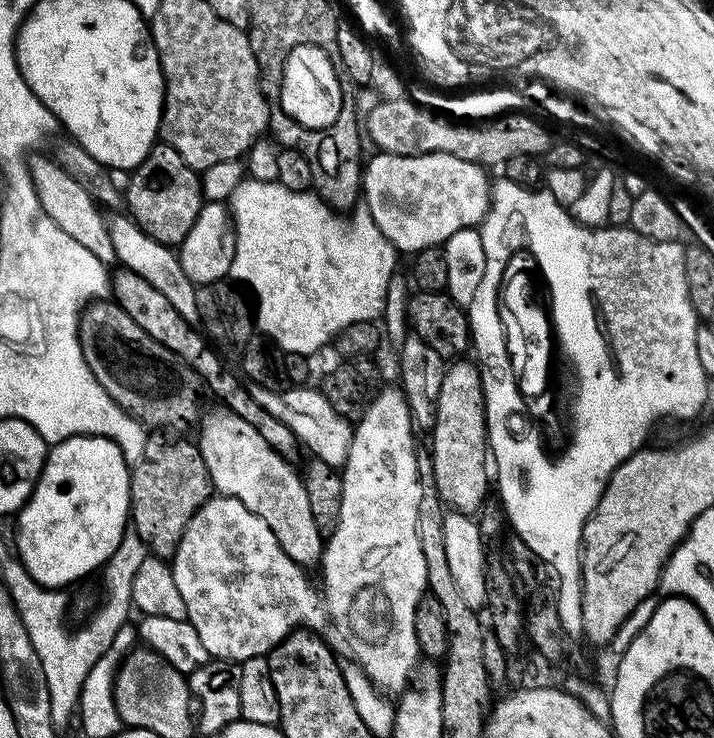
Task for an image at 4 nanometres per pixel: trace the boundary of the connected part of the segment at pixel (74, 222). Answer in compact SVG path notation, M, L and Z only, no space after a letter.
M51 155L35 156L31 157L30 167L42 210L46 210L46 214L50 214L50 218L54 218L57 226L66 230L66 234L70 234L74 242L86 246L86 250L90 250L94 258L98 258L106 266L111 265L116 260L116 251L114 242L110 240L108 222L101 206L90 194L86 194L86 190L82 190L82 186L78 186L78 182L74 182L74 178L70 178L70 174L66 174L66 170L59 168Z

